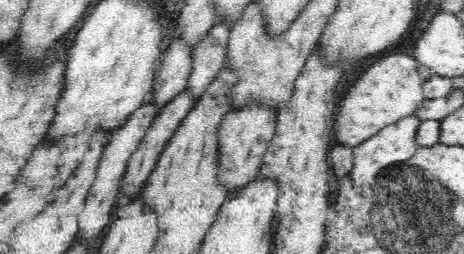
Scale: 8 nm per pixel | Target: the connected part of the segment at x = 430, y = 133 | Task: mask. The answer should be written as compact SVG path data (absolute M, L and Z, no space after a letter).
M416 113L395 121L381 129L376 135L370 137L363 144L353 149L353 168L348 172L347 178L352 185L362 187L362 185L372 185L377 173L381 169L397 164L401 161L409 160L418 146L430 147L439 142L440 121L430 119L420 121Z

